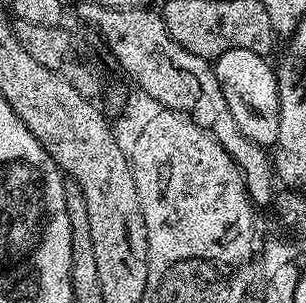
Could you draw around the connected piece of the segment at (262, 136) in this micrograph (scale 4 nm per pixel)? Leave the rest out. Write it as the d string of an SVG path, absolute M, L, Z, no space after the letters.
M246 48L227 50L215 61L217 81L223 90L223 98L239 126L242 136L253 144L276 145L279 134L279 94L277 93L277 73L264 56Z

